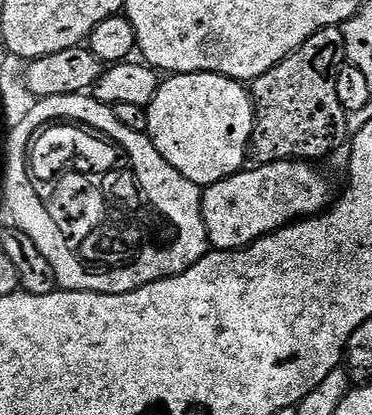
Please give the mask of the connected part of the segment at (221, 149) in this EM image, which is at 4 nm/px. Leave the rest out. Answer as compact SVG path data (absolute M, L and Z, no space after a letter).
M176 73L160 84L157 95L146 106L146 111L149 115L146 134L153 147L157 147L169 167L177 167L177 171L181 171L181 175L195 185L212 185L240 172L248 164L251 136L255 130L255 103L244 82L216 73Z

